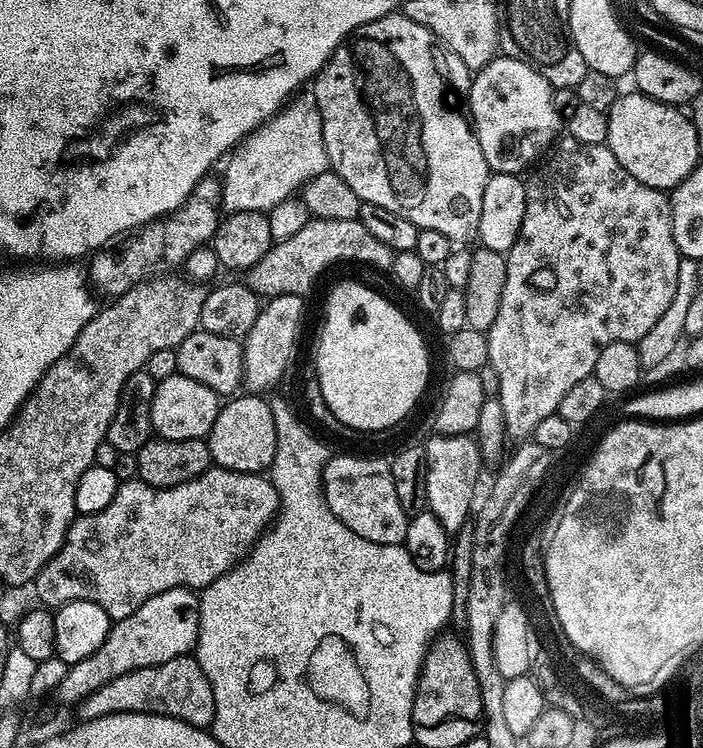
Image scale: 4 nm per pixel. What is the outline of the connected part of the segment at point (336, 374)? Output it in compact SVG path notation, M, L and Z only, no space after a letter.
M344 280L329 290L324 304L324 325L316 340L314 384L326 406L330 406L330 414L334 414L345 429L380 432L383 428L392 428L411 414L428 384L428 348L424 345L424 336L408 321L407 314L382 293L356 280Z

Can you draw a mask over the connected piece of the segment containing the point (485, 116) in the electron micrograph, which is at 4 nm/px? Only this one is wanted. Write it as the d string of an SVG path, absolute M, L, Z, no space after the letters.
M507 54L497 55L495 60L471 77L466 89L467 111L470 113L472 131L478 138L478 146L482 146L482 154L486 154L486 162L492 172L523 173L524 167L527 169L535 165L549 151L550 145L557 139L556 131L559 133L562 128L562 116L561 113L556 113L552 95L552 84L546 82L546 78L538 74L538 70L531 68L525 60L516 60Z

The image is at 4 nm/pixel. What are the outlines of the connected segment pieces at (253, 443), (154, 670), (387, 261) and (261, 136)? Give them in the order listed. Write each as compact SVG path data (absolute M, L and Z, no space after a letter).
M244 394L248 396L233 395L225 399L220 405L218 418L214 418L212 429L206 437L208 449L212 455L212 463L217 468L234 470L235 472L258 472L267 473L274 462L274 450L278 446L278 434L274 430L273 405L264 401L265 397L260 394Z
M192 654L170 658L170 662L138 670L138 700L140 700L138 714L169 716L202 729L207 729L211 725L216 709L210 682L206 674L202 674L202 666L198 666L195 655Z
M357 218L354 220L317 220L313 219L302 230L285 240L277 240L262 259L247 269L246 283L253 292L264 298L294 294L307 297L312 283L339 260L357 260L372 268L391 269L393 251L386 242L378 242L366 226Z
M285 103L276 115L271 116L264 124L257 126L250 135L245 136L227 157L228 165L222 175L220 203L225 213L229 212L262 212L267 214L270 209L289 199L295 190L303 189L310 178L329 171L326 146L322 142L322 118L314 106L308 108L304 104Z

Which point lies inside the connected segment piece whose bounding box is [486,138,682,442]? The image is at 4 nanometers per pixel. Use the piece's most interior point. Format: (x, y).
(595, 261)

